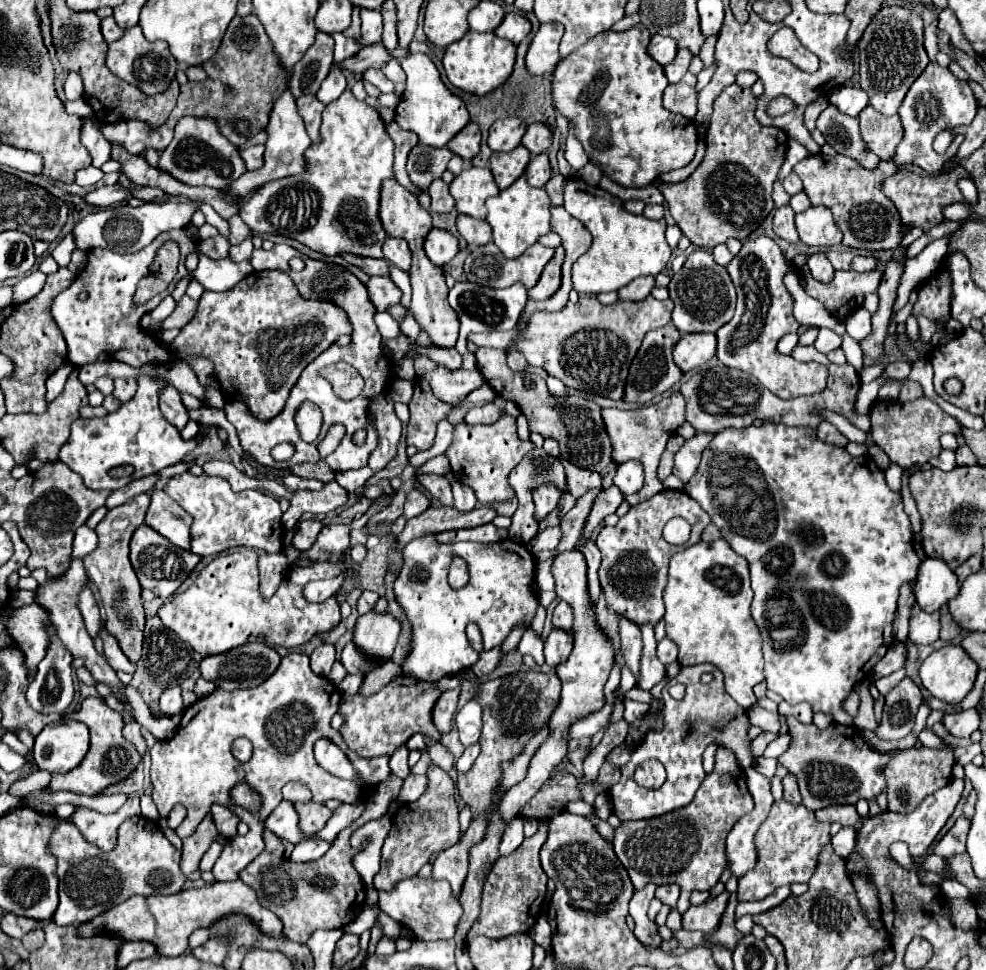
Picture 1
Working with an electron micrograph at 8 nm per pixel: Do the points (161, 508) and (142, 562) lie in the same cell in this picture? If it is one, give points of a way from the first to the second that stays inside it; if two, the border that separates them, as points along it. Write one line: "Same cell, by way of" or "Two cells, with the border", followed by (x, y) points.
Two cells, with the border (144, 522), (165, 537), (165, 539), (168, 539), (173, 545), (181, 549), (190, 550)

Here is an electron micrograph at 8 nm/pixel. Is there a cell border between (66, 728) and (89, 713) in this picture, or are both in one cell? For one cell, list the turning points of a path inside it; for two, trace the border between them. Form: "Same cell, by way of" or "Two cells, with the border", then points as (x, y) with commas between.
Two cells, with the border (52, 774), (65, 774), (72, 771), (81, 764), (87, 751), (89, 751), (89, 728), (85, 723), (75, 721), (67, 716)

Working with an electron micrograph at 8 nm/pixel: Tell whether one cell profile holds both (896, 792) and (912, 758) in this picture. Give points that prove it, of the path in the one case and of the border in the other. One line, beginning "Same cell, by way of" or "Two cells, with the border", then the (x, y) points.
Same cell, by way of (904, 775)

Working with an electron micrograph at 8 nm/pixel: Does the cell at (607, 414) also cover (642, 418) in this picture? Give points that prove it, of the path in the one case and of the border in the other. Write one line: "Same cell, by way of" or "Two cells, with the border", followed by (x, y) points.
Same cell, by way of (624, 417)

